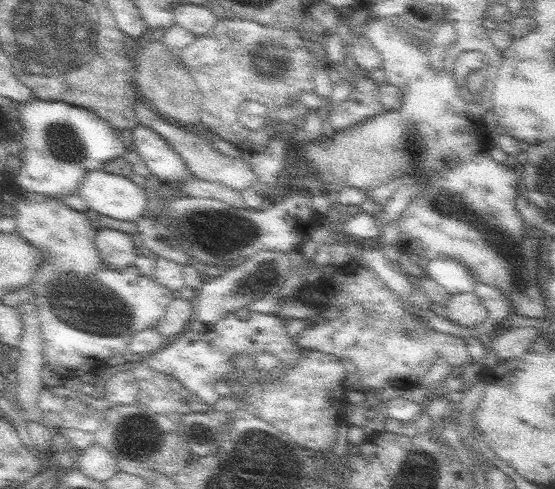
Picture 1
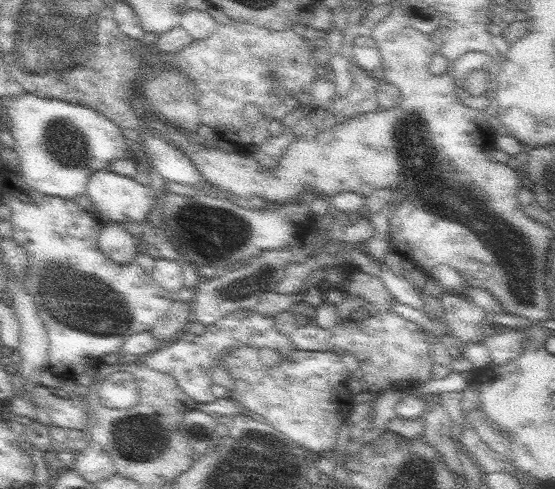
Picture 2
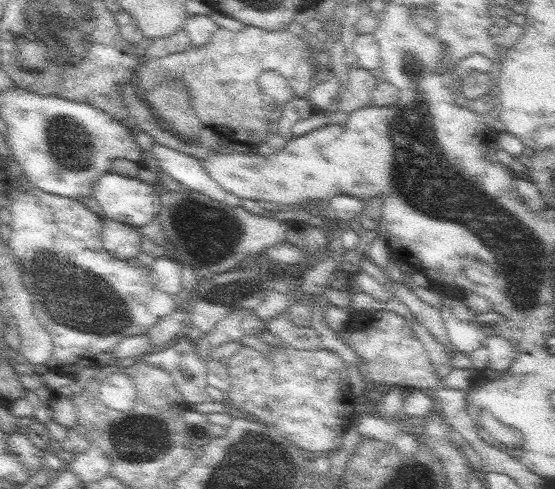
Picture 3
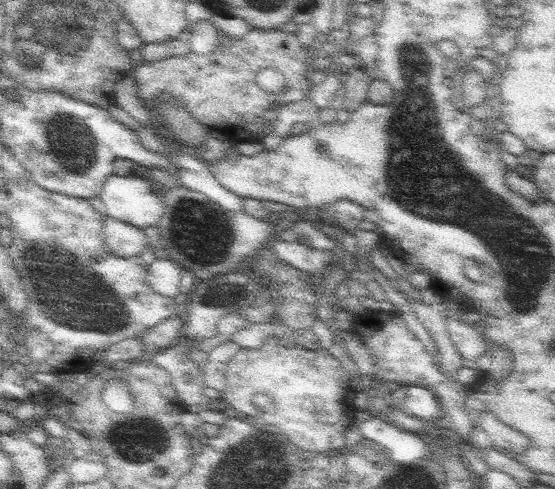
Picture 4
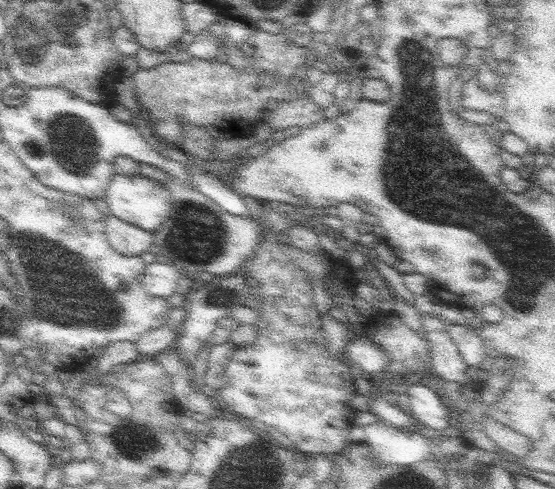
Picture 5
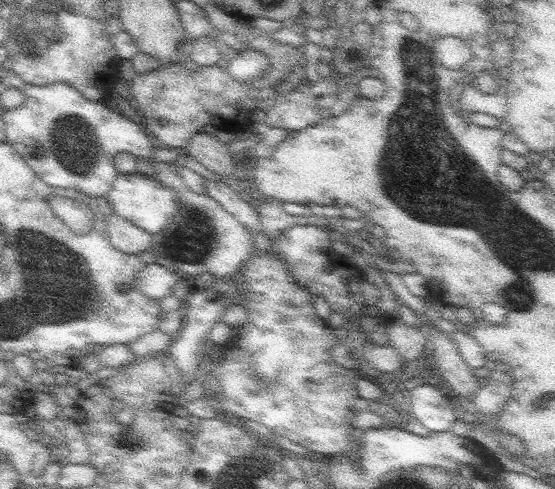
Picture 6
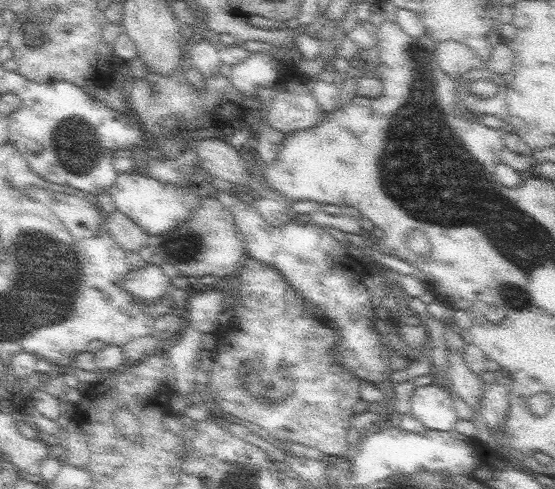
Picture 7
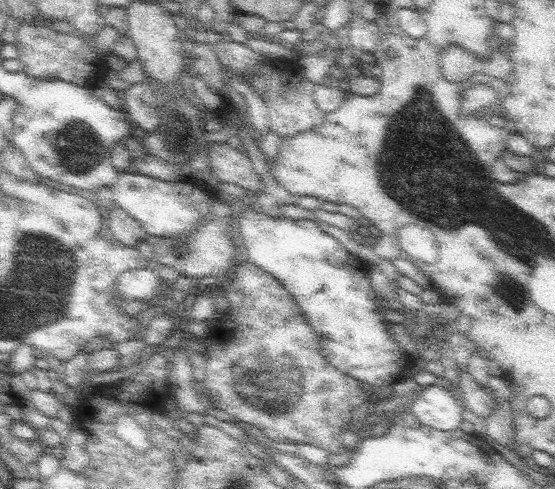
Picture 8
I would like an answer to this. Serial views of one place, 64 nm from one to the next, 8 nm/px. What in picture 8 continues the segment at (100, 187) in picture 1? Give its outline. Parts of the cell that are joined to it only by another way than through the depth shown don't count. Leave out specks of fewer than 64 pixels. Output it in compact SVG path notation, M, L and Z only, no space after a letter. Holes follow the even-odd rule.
M133 170L119 172L119 178L111 186L111 192L115 206L125 214L131 214L131 218L135 218L149 236L177 236L193 230L201 220L211 216L209 206L213 200L219 198L217 194L203 190L203 186L193 180L165 182L147 174L137 174Z

